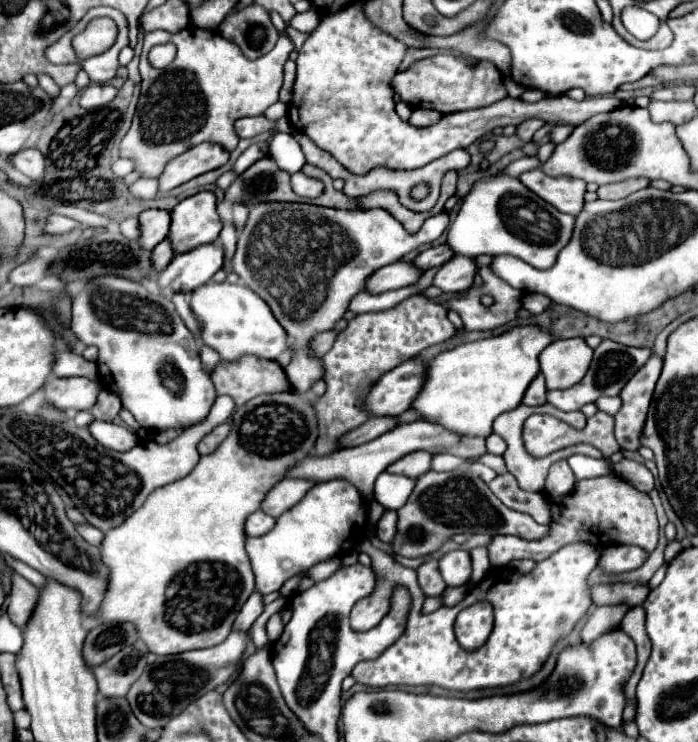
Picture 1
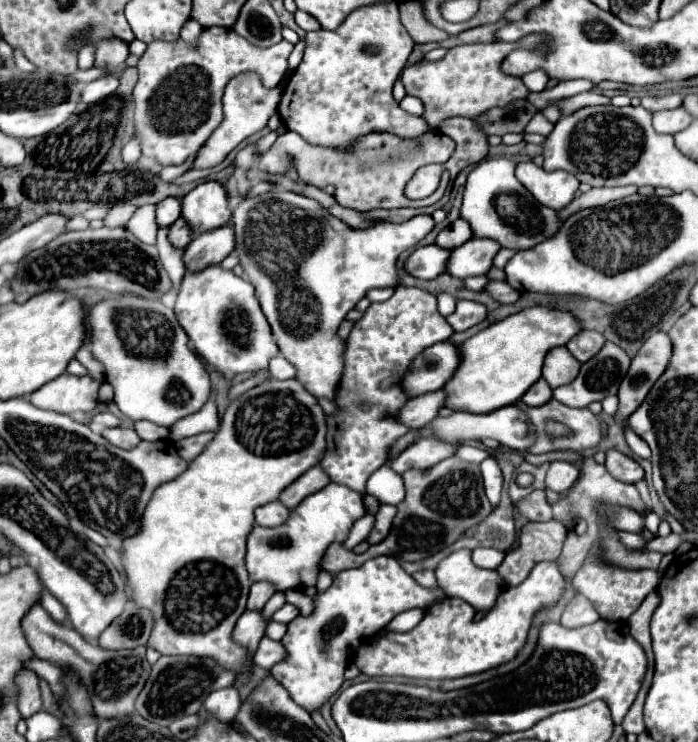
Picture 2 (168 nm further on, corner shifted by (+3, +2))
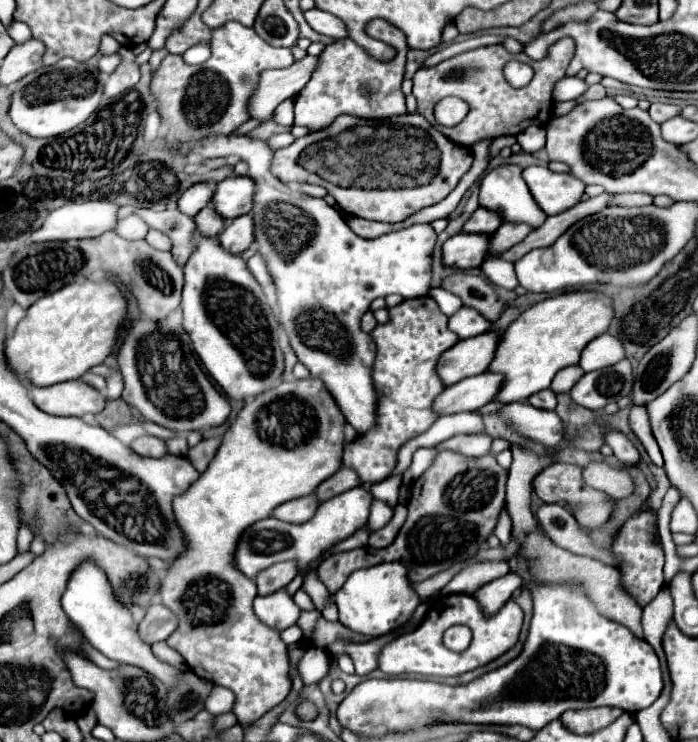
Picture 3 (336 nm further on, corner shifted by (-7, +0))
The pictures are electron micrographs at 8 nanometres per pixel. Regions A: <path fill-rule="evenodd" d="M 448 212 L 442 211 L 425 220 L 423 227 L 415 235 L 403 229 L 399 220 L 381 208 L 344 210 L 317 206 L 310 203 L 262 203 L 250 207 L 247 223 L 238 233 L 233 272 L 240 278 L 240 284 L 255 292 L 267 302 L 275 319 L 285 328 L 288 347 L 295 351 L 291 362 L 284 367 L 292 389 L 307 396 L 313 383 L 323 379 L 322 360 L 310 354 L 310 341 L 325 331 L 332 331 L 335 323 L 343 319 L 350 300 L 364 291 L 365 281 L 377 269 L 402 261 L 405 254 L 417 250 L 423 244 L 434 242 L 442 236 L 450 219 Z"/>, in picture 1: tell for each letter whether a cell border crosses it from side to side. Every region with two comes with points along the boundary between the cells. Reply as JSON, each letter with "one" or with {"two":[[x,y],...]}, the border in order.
{"A":"one"}

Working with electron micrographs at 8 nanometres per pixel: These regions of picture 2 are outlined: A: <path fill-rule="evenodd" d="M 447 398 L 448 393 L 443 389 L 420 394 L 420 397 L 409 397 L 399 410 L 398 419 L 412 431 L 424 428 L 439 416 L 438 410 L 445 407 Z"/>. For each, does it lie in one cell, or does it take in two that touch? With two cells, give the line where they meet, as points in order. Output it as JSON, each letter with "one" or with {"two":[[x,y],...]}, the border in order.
{"A":"one"}

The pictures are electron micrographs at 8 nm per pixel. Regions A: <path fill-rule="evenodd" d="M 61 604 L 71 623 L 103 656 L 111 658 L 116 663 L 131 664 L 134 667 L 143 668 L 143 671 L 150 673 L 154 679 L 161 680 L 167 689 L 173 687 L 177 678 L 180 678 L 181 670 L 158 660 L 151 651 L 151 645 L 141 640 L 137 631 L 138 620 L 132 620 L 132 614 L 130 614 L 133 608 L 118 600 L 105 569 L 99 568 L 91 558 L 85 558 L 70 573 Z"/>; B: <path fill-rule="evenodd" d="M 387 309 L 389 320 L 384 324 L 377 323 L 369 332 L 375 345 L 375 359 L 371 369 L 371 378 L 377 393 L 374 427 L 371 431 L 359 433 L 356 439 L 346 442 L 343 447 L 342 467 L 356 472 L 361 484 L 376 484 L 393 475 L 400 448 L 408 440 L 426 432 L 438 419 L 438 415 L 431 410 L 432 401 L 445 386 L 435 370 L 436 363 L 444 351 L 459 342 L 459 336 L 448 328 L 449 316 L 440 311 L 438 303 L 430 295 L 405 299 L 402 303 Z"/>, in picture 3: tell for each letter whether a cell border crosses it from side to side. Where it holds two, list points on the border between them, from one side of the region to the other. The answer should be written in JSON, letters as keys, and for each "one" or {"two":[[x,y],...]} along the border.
{"A":"one","B":"one"}

